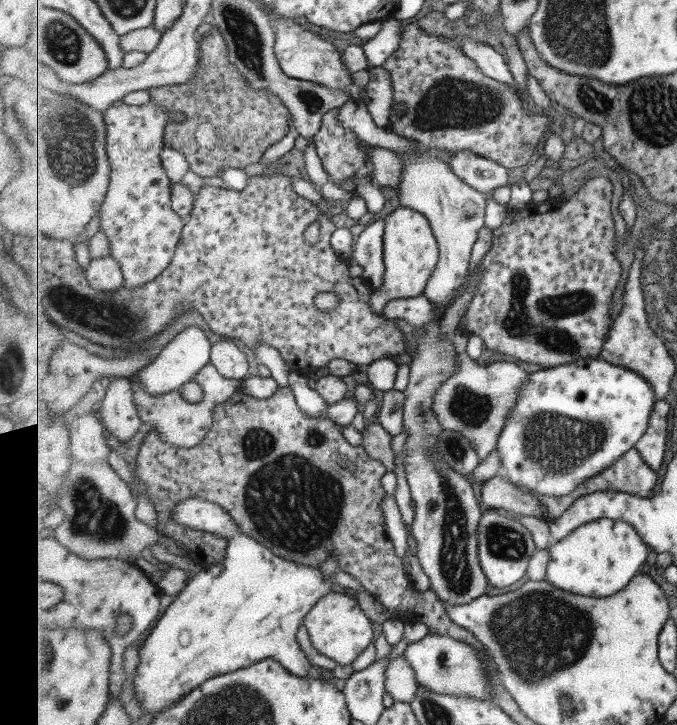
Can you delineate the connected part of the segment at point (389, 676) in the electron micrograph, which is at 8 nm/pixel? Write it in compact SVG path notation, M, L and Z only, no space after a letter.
M405 654L388 664L386 672L386 692L396 701L409 703L415 698L419 688L415 670L406 659Z

